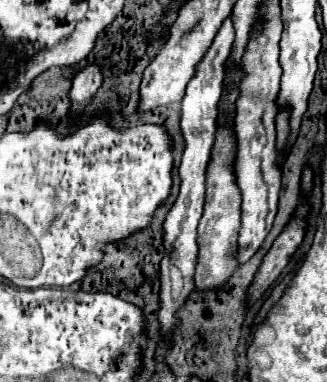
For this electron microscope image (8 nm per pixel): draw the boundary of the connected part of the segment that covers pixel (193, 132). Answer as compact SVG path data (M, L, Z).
M230 17L222 23L214 43L210 45L208 53L196 67L196 77L188 83L186 95L182 99L182 133L186 141L186 149L182 155L182 163L178 167L180 173L180 195L170 209L166 221L164 221L164 259L160 263L160 327L162 327L162 337L168 339L170 329L178 325L176 311L184 305L186 297L192 293L192 275L194 275L194 263L198 255L198 245L196 245L196 227L202 217L202 205L204 205L204 171L208 165L210 149L214 143L214 131L216 131L216 117L218 117L218 101L222 95L222 81L224 81L224 59L230 53L230 47L234 43L234 27Z

